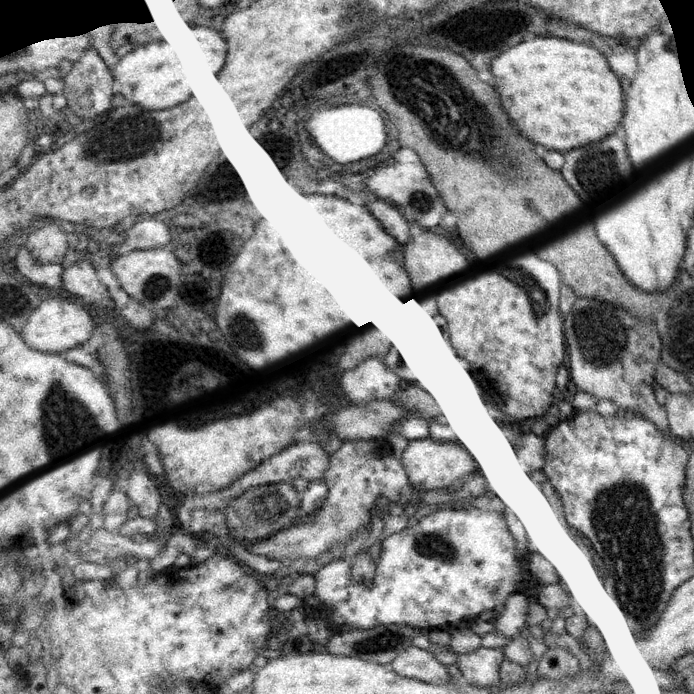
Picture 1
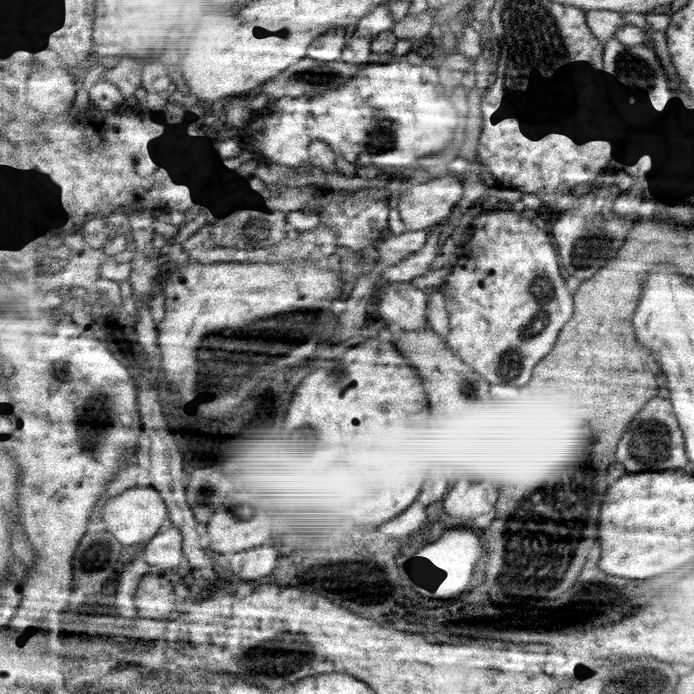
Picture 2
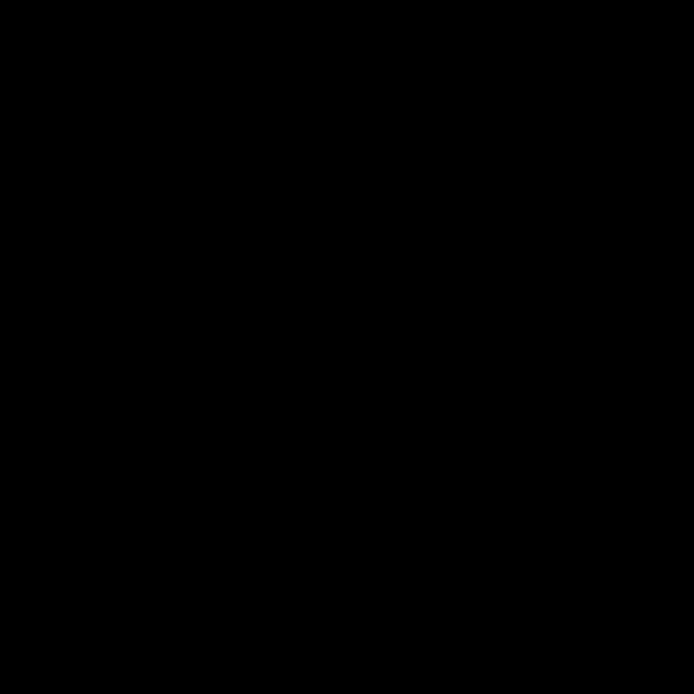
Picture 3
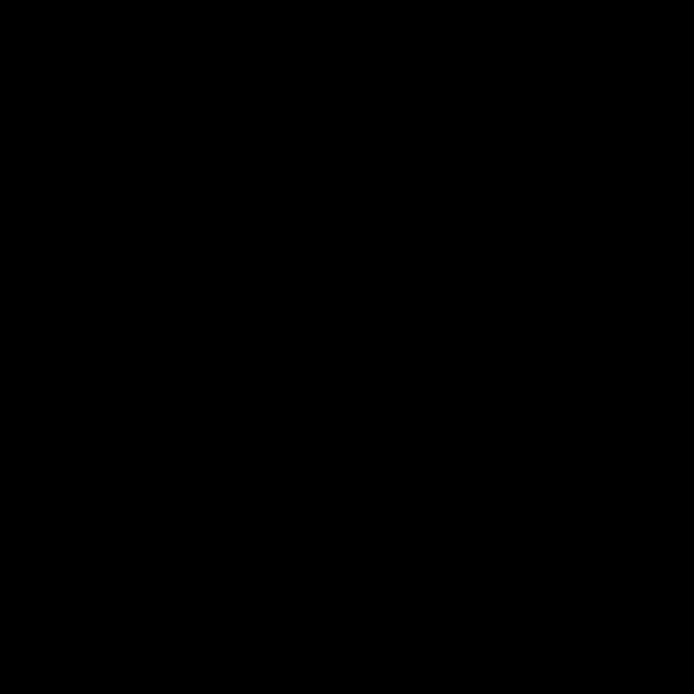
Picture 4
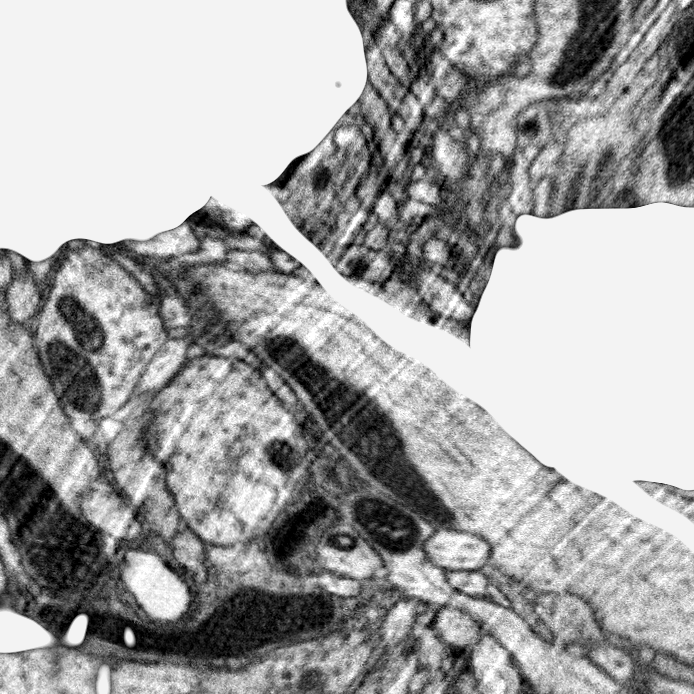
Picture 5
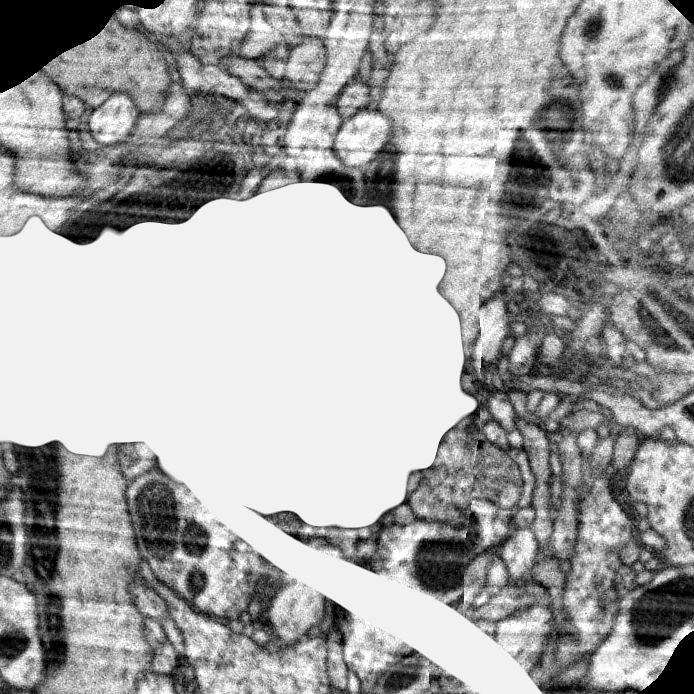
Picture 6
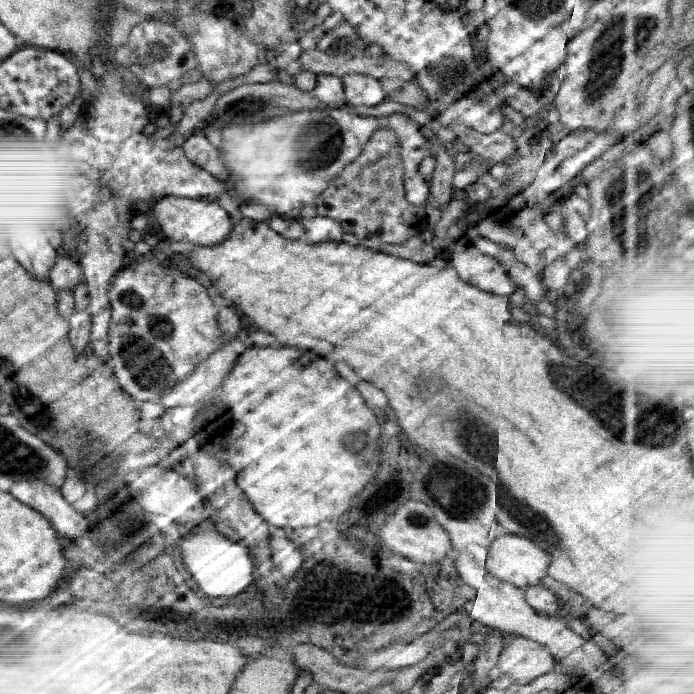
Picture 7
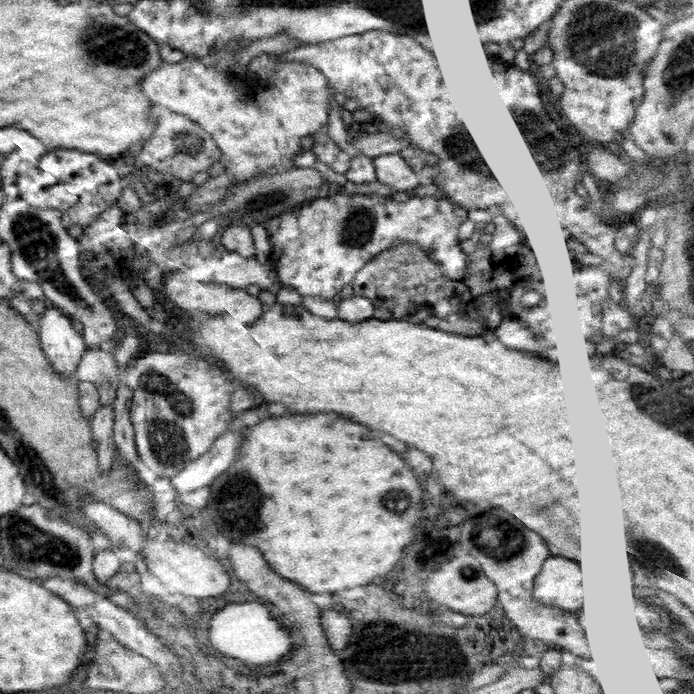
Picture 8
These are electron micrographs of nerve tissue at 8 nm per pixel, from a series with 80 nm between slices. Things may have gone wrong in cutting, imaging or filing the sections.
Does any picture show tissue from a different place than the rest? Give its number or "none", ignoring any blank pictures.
none

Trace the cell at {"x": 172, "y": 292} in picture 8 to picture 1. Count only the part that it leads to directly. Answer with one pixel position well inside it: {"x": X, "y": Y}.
{"x": 430, "y": 464}

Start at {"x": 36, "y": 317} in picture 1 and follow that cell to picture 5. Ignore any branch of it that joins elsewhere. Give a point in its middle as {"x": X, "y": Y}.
{"x": 454, "y": 550}

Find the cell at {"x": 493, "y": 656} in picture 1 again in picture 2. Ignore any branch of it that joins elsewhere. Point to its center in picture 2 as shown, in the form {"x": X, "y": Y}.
{"x": 358, "y": 52}

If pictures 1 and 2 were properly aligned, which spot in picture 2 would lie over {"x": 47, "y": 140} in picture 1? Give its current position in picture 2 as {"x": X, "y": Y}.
{"x": 193, "y": 692}

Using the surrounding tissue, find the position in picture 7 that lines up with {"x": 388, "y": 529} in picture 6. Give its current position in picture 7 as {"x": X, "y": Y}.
{"x": 288, "y": 211}

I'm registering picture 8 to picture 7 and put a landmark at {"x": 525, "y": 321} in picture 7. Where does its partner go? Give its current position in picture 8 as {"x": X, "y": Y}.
{"x": 606, "y": 349}

